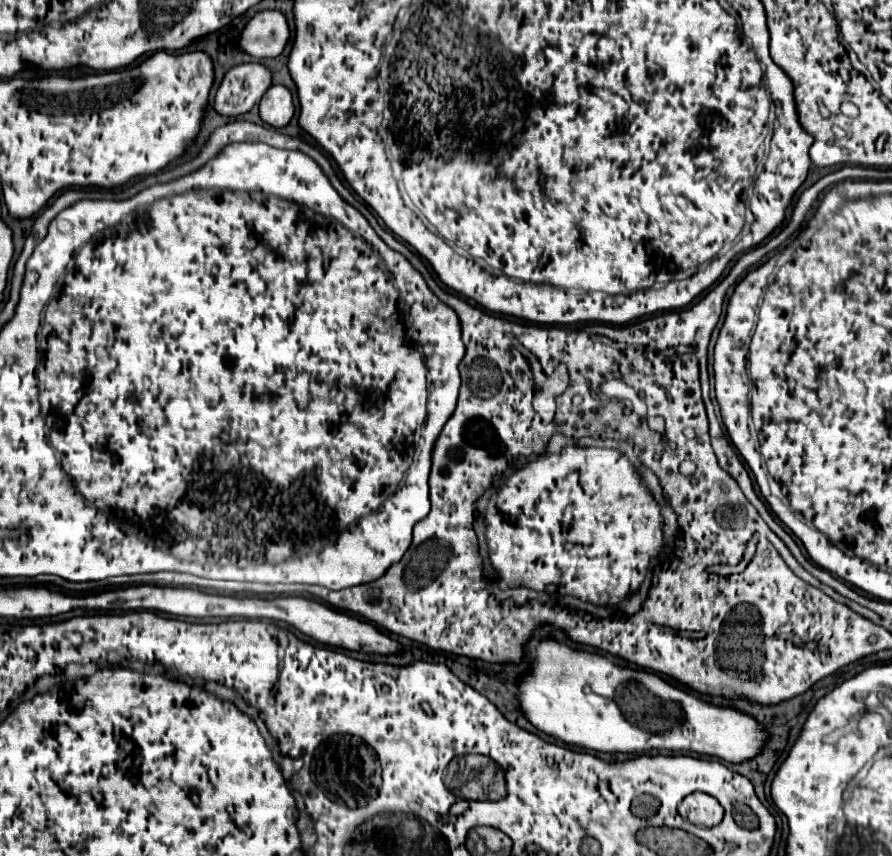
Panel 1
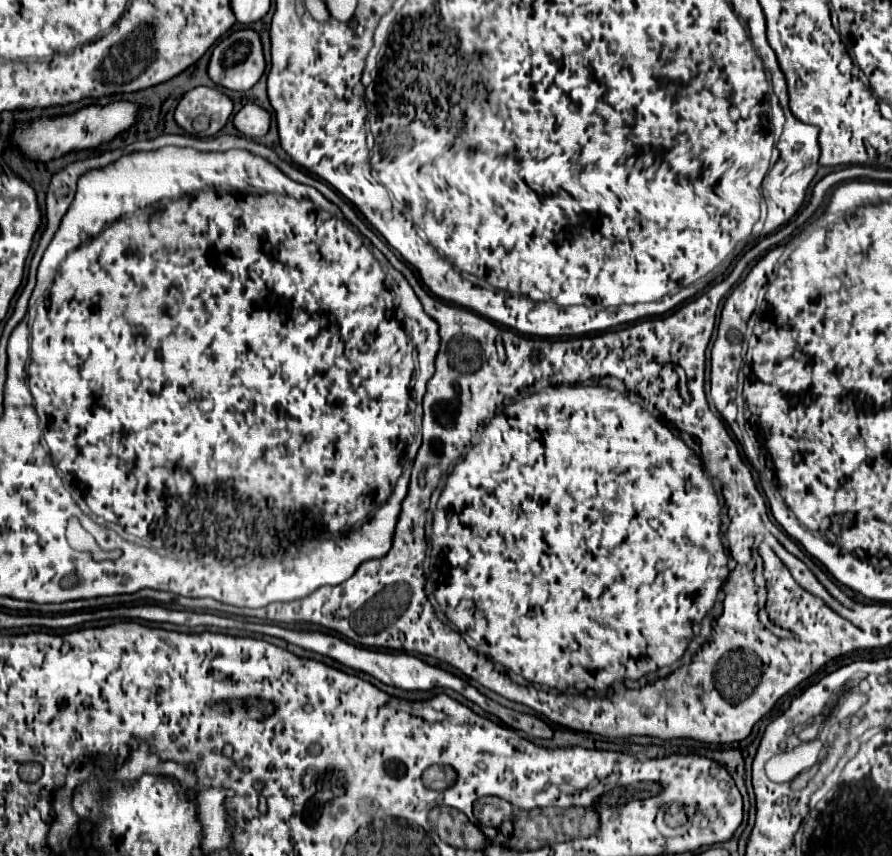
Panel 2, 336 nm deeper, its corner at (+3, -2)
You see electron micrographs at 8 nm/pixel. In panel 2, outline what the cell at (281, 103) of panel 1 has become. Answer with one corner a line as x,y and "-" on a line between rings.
247,104
243,106
235,118
233,118
233,126
243,134
243,136
249,136
249,138
259,138
259,136
265,136
267,130
269,130
269,122
271,122
271,116
269,112
265,112
261,106
257,104

